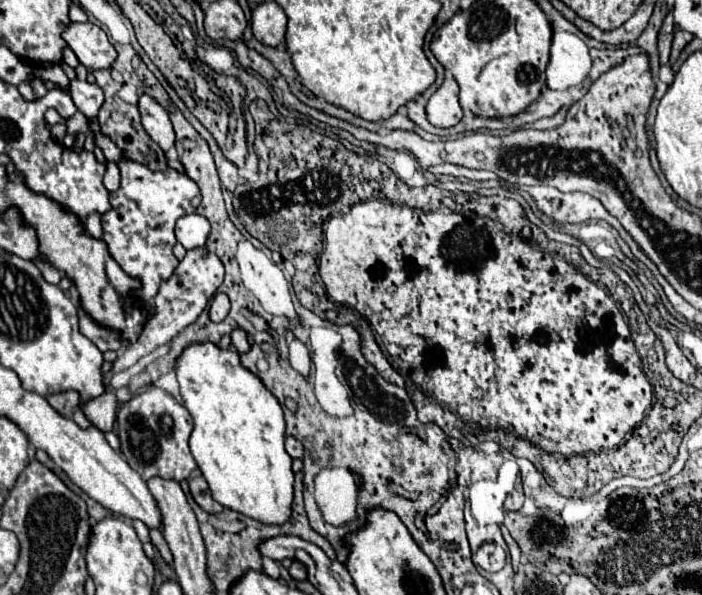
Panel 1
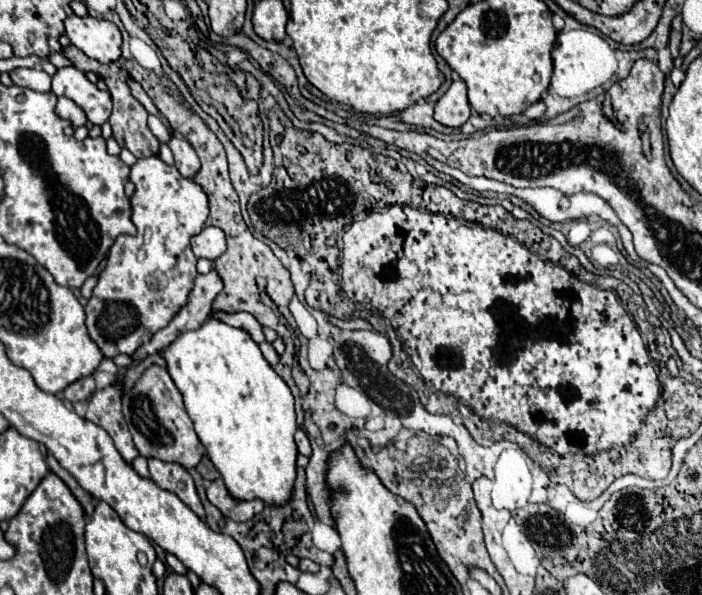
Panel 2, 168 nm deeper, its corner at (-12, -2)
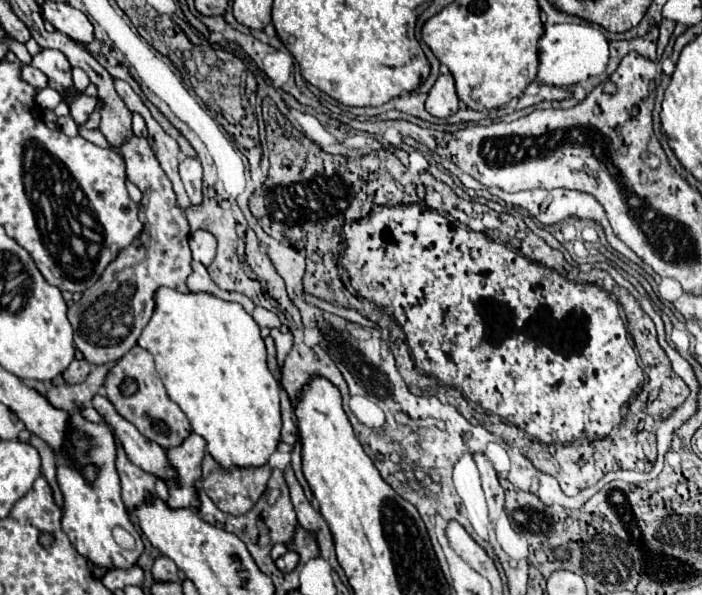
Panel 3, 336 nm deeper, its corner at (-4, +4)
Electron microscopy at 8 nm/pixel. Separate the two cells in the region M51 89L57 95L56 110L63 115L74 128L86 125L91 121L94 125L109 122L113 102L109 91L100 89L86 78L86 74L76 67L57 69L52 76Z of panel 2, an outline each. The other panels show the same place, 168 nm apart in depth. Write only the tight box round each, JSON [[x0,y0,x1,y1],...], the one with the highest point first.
[[51,66,114,125],[56,97,88,128]]

